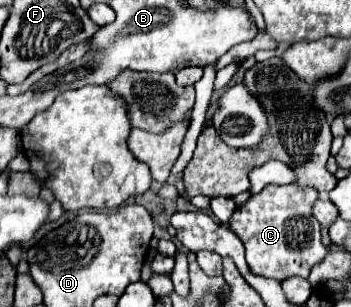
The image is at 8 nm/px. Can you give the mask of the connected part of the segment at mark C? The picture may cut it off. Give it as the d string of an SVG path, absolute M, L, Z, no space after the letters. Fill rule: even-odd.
M268 185L260 193L252 195L244 207L238 207L230 219L230 227L246 247L246 263L252 273L260 277L272 277L284 281L288 277L308 279L314 265L322 263L328 249L322 245L320 223L312 217L312 205L318 199L316 189L300 189L298 185Z

